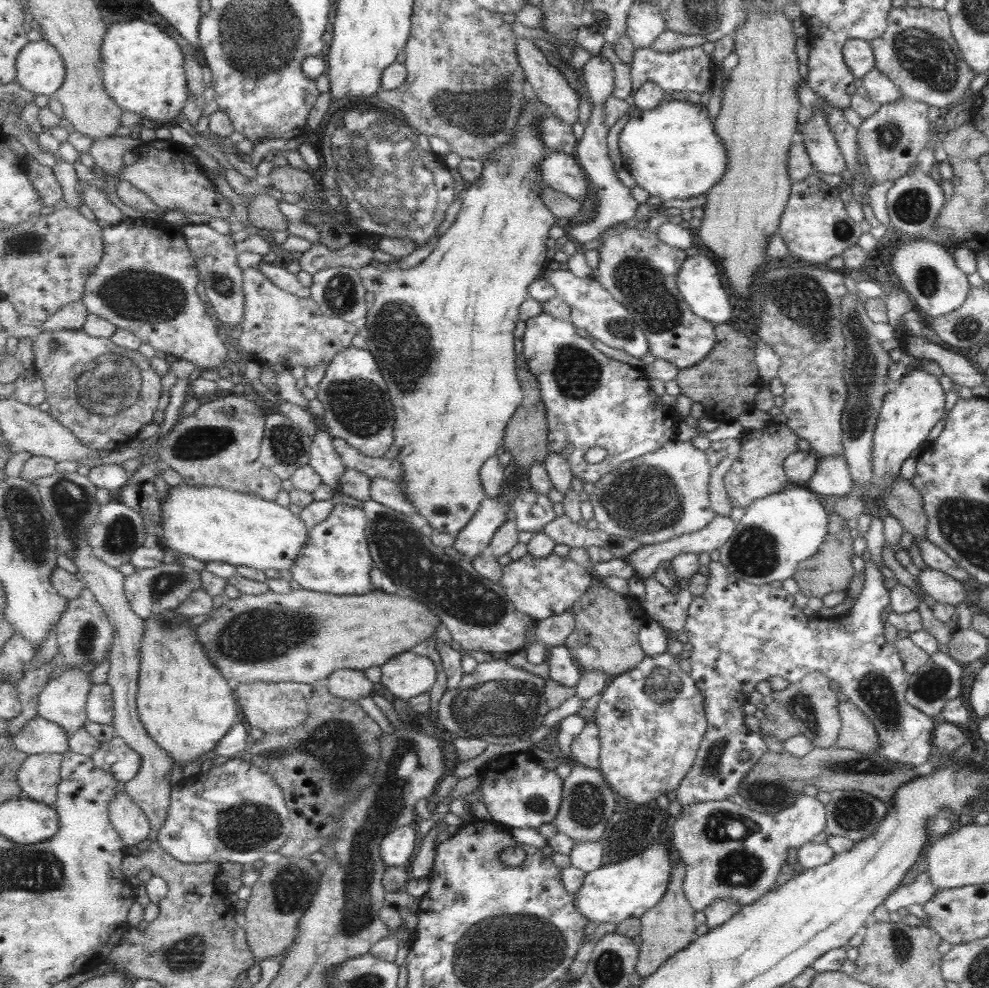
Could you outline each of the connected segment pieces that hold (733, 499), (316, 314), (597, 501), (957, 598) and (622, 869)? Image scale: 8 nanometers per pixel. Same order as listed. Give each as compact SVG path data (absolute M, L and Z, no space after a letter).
M773 421L763 425L761 431L743 430L739 437L737 457L731 462L728 472L725 472L723 483L727 500L733 508L745 508L757 498L782 491L789 481L782 476L782 461L795 452L795 438L797 438L783 422Z
M258 265L244 270L243 288L246 296L245 318L239 325L242 332L234 346L238 351L255 355L258 360L289 368L305 366L308 369L329 364L339 352L351 346L357 334L364 331L342 318L325 316L311 297L299 298L279 288L258 269Z
M676 439L667 443L666 446L663 446L663 449L643 455L643 457L635 460L625 462L623 465L617 467L617 470L605 475L605 477L601 478L601 480L594 485L593 494L589 496L589 501L593 506L594 519L598 524L598 529L611 535L625 536L647 545L659 544L664 541L673 540L673 538L678 538L679 536L684 536L685 534L693 534L693 532L697 532L697 530L701 530L701 528L705 528L705 526L707 526L706 524L711 520L711 516L713 516L713 511L710 509L708 501L708 480L709 464L707 463L704 451L695 450L695 446L693 446L691 442L679 441Z
M925 567L921 571L913 571L918 576L920 588L925 590L937 603L958 606L960 602L966 602L965 589L962 583L948 574L939 570L931 570Z
M653 844L637 856L618 863L603 865L598 870L588 874L585 884L577 892L579 913L589 921L599 923L614 923L639 918L662 902L671 884L671 874L674 873L674 850L667 850L665 844Z

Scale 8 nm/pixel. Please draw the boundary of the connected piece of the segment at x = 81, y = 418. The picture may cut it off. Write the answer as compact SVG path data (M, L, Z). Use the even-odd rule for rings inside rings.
M79 329L41 332L33 338L33 352L35 368L43 378L48 393L46 402L51 408L47 412L89 448L97 452L123 448L137 437L141 426L153 422L163 388L161 374L141 352L117 346L110 338L97 338Z

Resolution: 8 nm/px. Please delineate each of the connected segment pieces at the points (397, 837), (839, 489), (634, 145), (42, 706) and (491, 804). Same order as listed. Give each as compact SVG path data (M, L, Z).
M407 825L391 831L382 842L382 859L389 867L411 862L420 845L416 825Z
M842 455L819 459L813 475L804 485L809 491L827 496L845 496L852 487L850 473Z
M675 99L664 100L651 110L635 108L621 131L620 149L624 168L635 177L638 186L662 201L689 199L708 193L721 180L729 164L726 147L722 145L722 139L718 138L713 123L707 117L706 107Z
M78 669L63 672L39 695L38 716L60 724L73 736L89 721L86 708L93 686L89 673Z
M529 749L518 753L499 755L494 759L487 759L480 768L480 785L473 793L467 794L467 801L470 805L474 800L483 802L490 810L492 820L506 827L537 829L543 824L554 824L559 809L562 808L564 779L557 772L543 768L541 766L542 757L542 755Z

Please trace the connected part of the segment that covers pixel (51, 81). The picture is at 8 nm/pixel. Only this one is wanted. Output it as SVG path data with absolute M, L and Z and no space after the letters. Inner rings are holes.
M44 38L39 42L29 41L16 64L16 81L35 95L55 95L66 81L67 68L58 47Z

